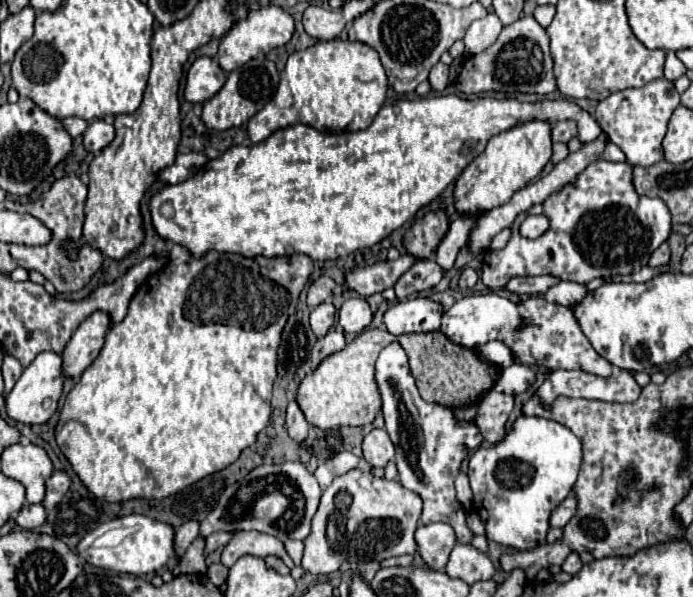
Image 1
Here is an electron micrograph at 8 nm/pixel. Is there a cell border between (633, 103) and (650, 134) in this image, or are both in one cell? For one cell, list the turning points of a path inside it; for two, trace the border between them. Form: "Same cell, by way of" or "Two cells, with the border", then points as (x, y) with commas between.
Same cell, by way of (654, 130)

